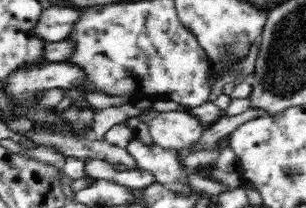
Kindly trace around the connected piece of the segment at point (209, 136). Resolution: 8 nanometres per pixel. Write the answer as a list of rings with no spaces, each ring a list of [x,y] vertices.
[[[249,107],[245,112],[235,116],[229,116],[223,113],[222,117],[216,123],[211,124],[210,127],[205,127],[203,136],[196,142],[196,147],[192,148],[192,152],[198,154],[200,151],[209,149],[223,136],[230,135],[235,132],[241,124],[245,124],[250,120],[268,116],[264,108]]]

